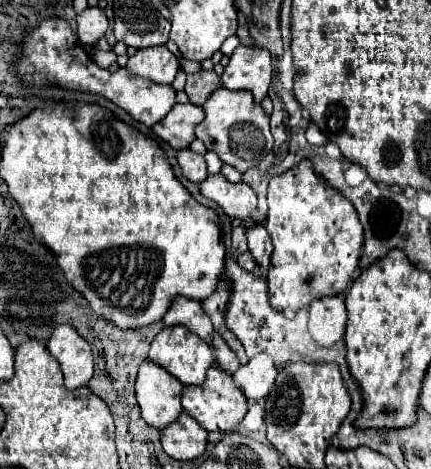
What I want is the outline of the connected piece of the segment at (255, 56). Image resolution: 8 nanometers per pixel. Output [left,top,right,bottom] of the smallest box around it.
[222,46,272,104]

